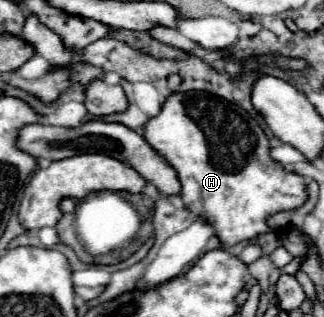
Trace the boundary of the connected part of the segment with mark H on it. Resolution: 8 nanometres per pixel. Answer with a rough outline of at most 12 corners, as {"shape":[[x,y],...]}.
{"shape":[[170,94],[144,138],[224,248],[308,198],[258,122]]}

